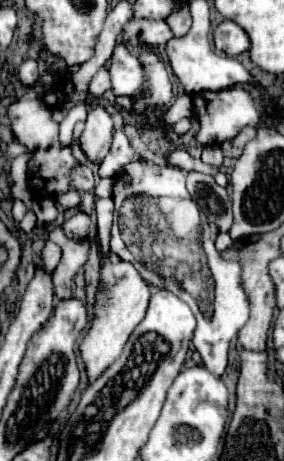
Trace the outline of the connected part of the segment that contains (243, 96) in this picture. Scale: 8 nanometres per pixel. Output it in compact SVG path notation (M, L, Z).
M231 86L225 90L213 92L209 96L207 98L193 98L193 110L195 110L197 122L199 122L199 130L195 134L197 144L217 146L217 144L223 144L227 140L233 140L241 132L241 128L261 124L261 116L265 112L265 108L243 86Z

